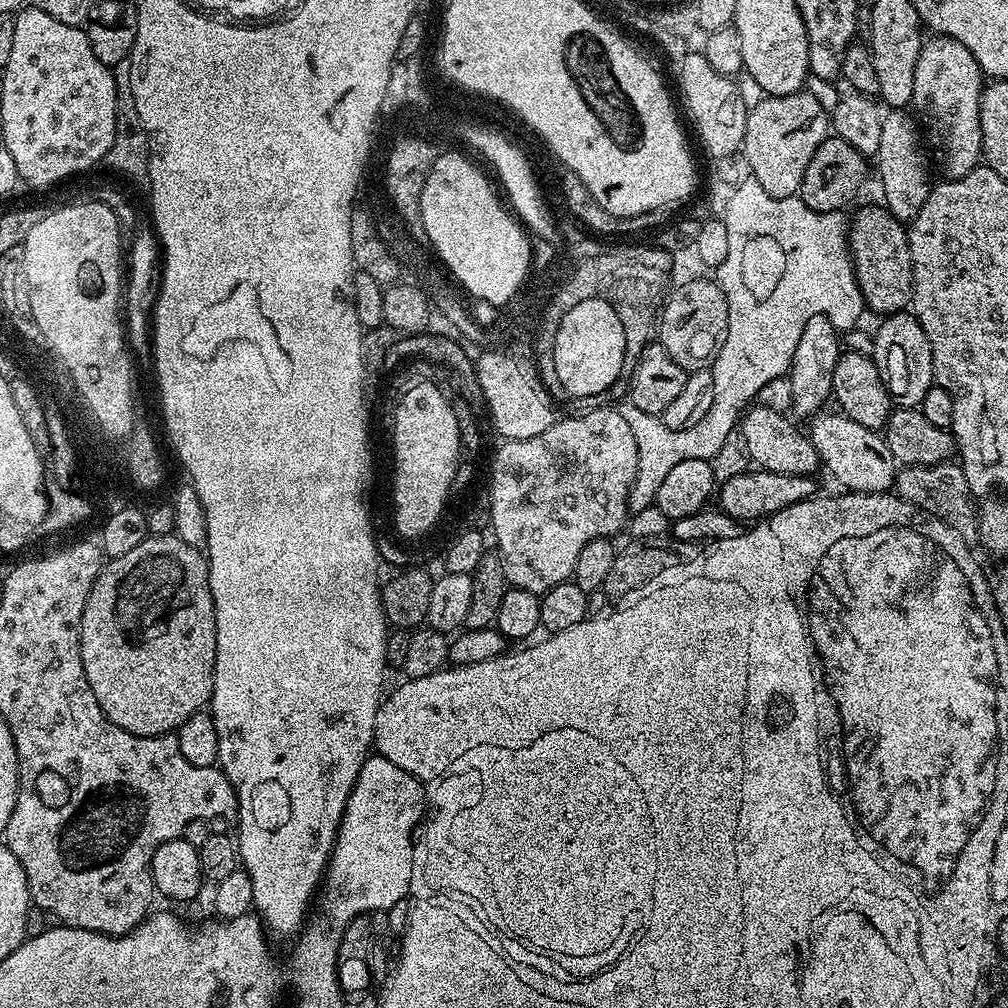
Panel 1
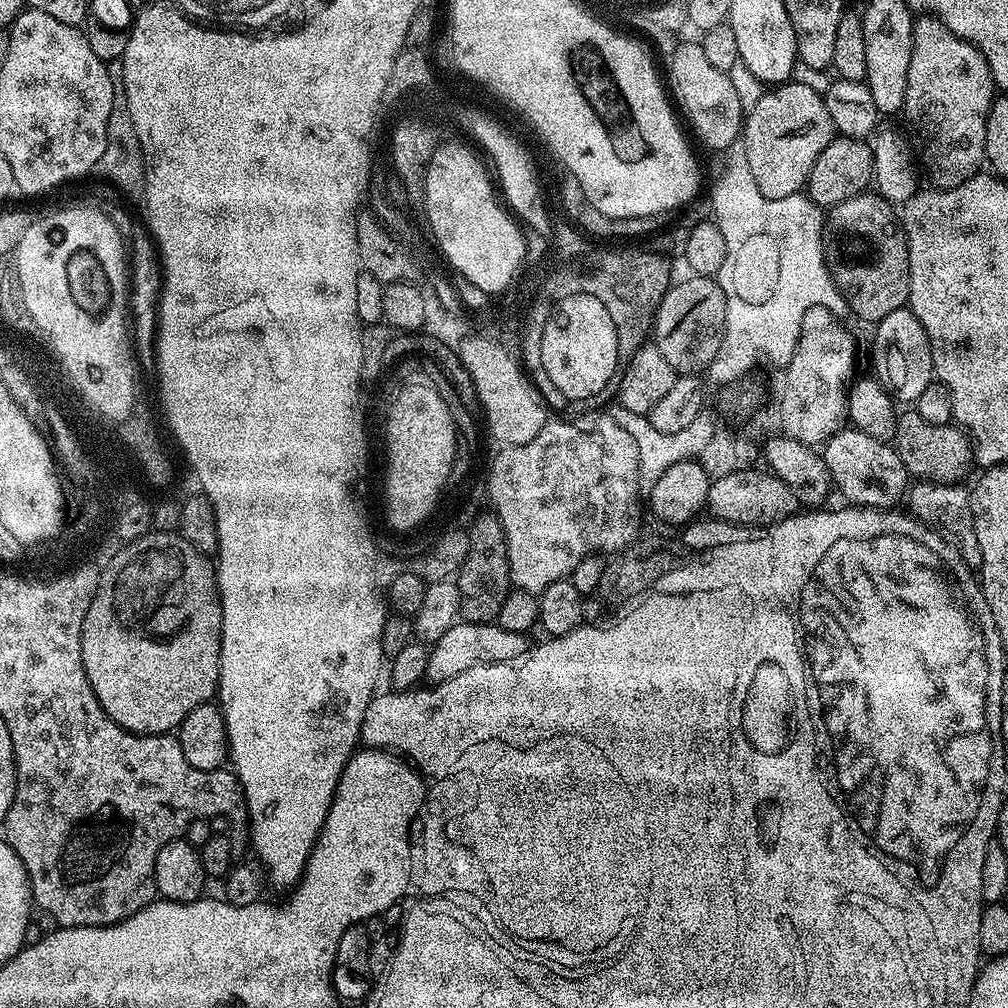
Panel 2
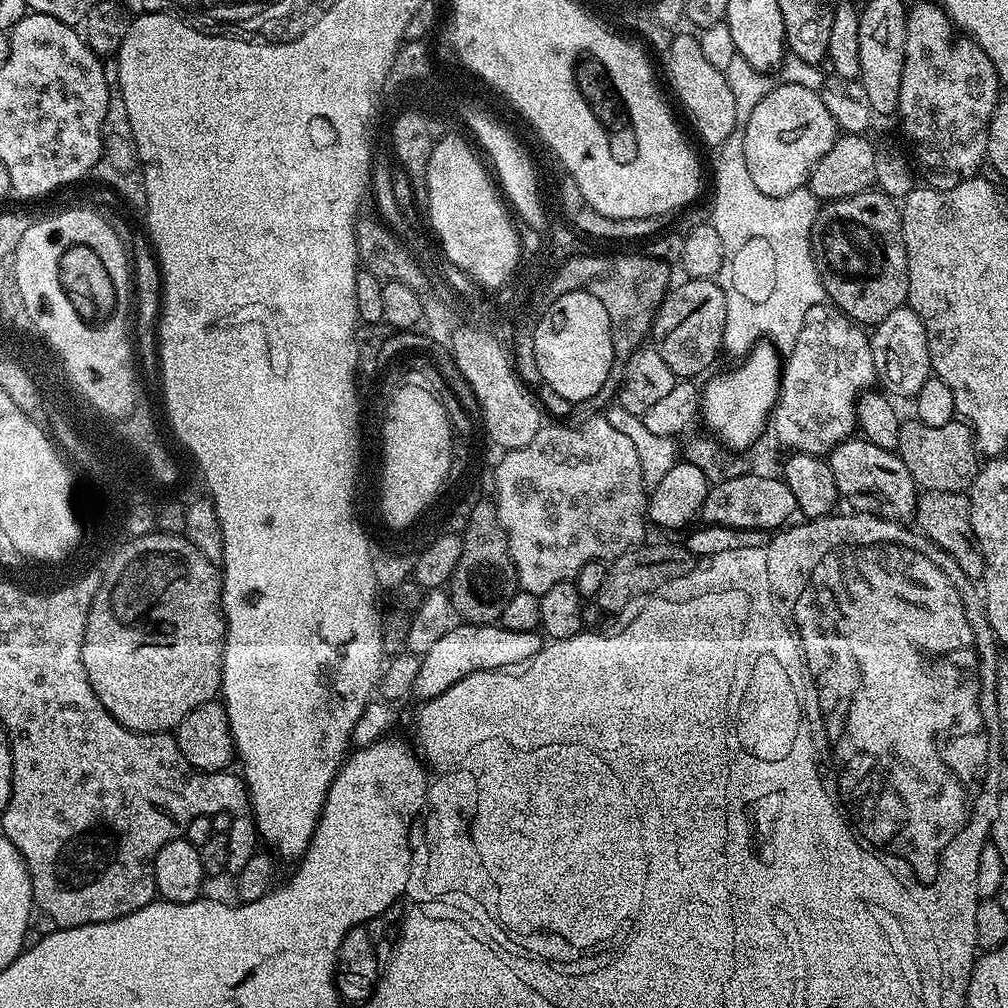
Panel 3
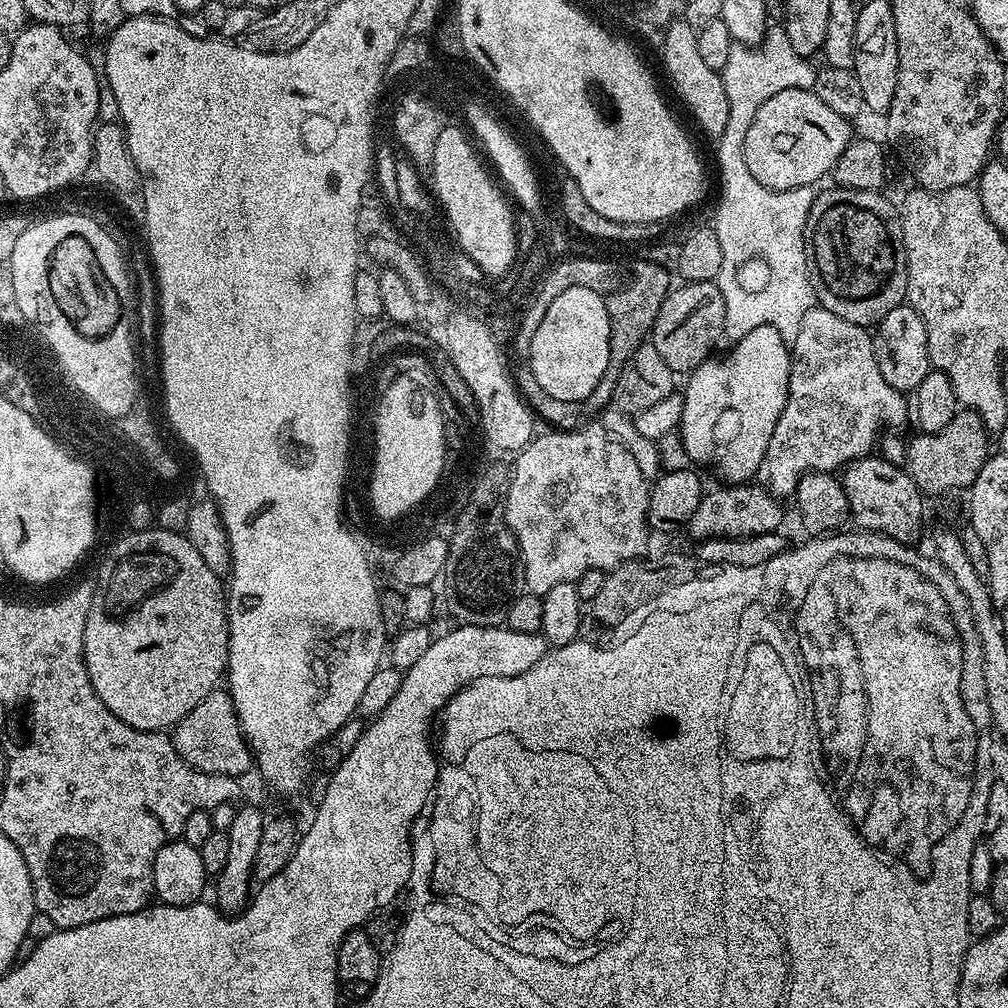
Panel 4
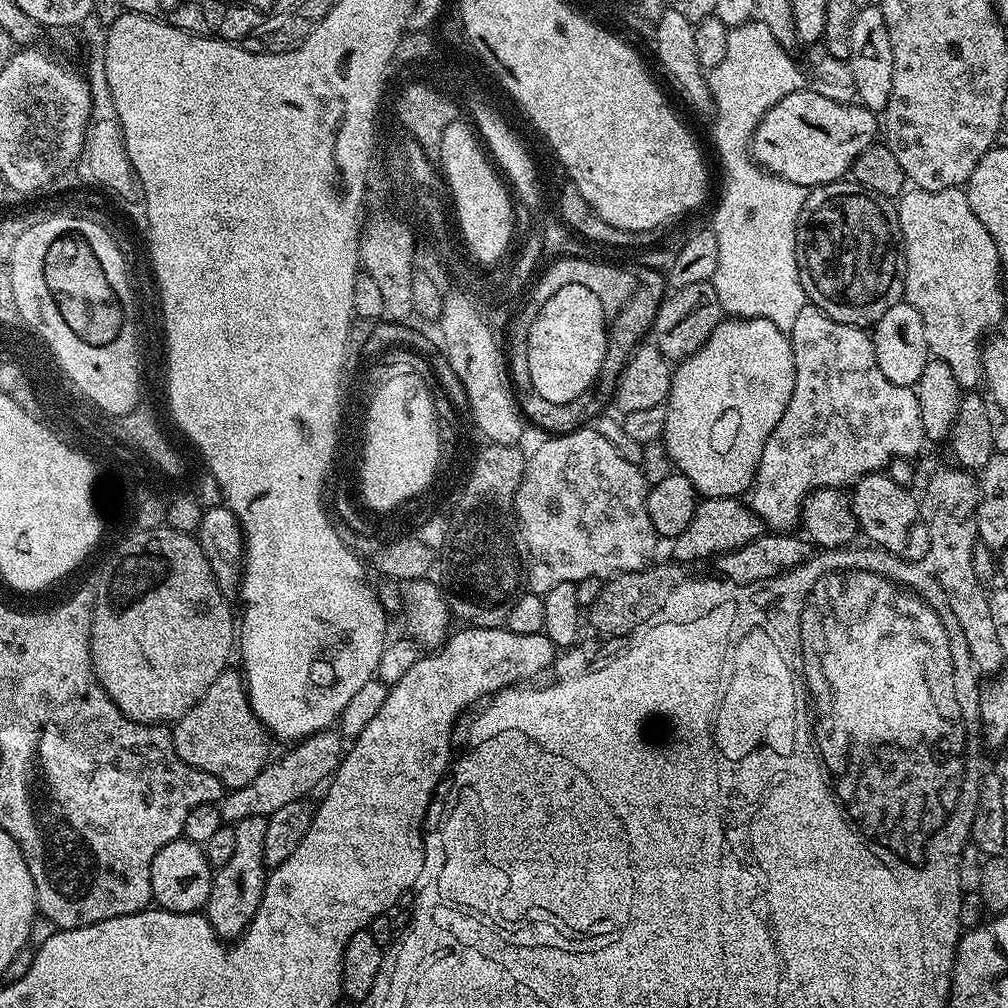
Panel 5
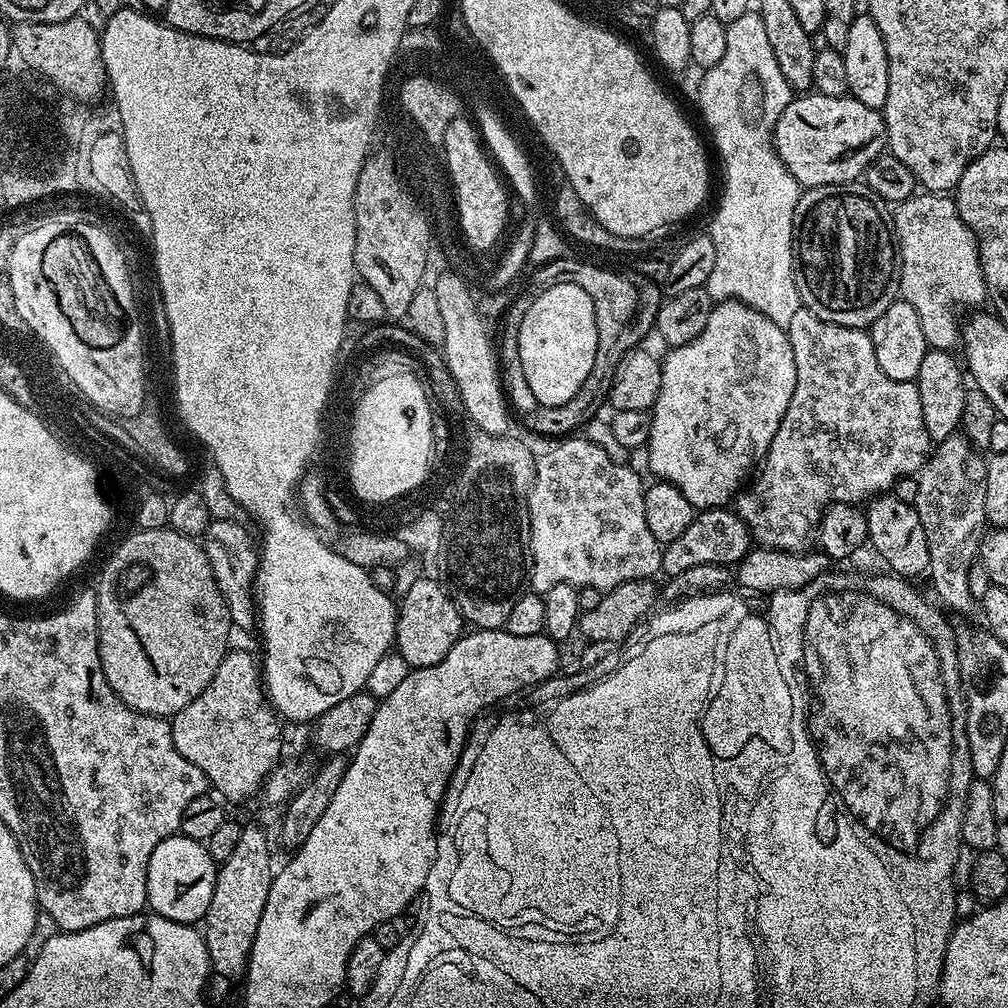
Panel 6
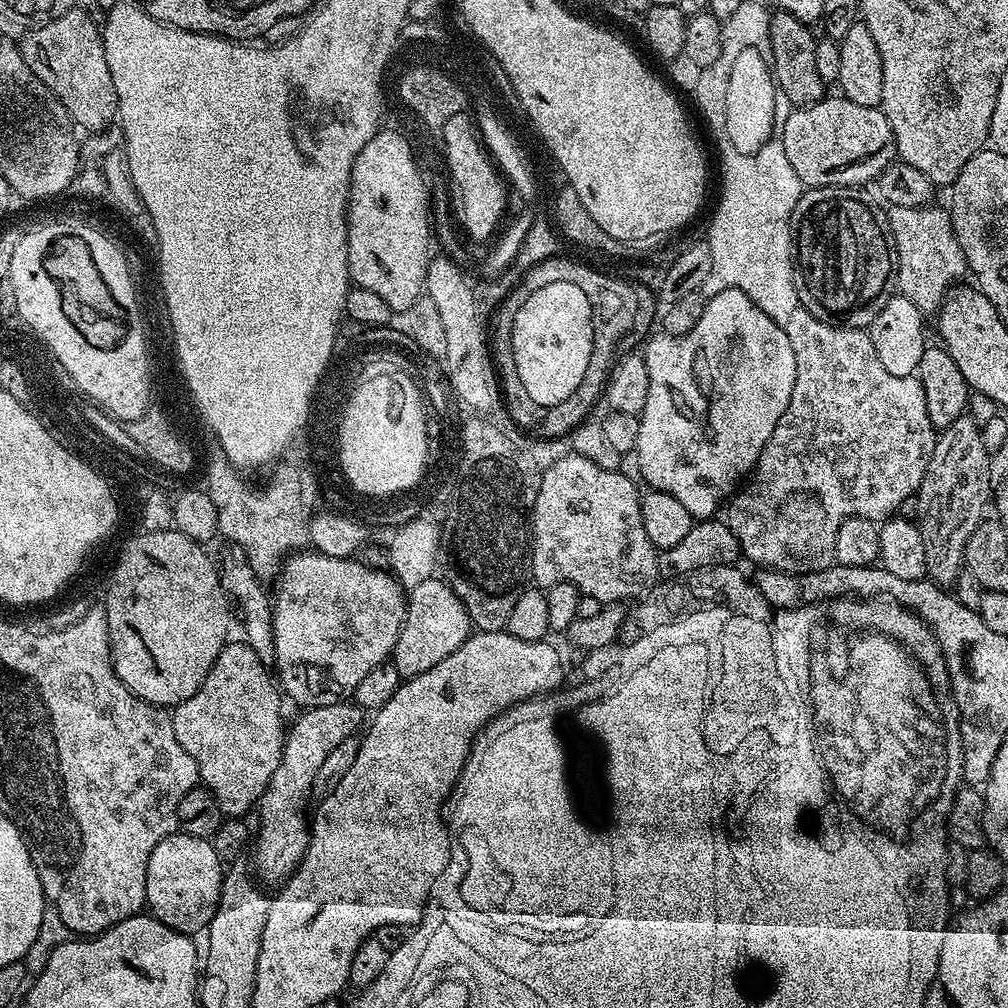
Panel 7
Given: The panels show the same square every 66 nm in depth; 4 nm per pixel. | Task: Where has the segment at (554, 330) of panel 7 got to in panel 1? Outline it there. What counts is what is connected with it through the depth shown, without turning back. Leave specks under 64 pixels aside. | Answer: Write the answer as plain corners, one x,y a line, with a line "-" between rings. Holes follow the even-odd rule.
585,300
571,307
564,315
564,324
558,330
556,341
556,368
578,398
602,395
618,374
622,374
626,336
610,302

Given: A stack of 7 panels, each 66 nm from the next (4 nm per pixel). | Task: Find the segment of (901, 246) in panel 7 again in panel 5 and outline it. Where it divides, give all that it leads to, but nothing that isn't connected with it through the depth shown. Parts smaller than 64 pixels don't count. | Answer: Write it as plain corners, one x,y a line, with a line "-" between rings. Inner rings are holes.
912,188
899,197
895,205
900,223
900,239
904,242
904,295
903,299
918,314
922,314
922,327
926,330
926,346
935,359
950,366
961,389
976,390
981,387
984,374
982,339
1000,324
1004,316
1004,292
1000,289
1000,259
994,246
994,238
978,222
974,210
970,210
968,194
964,188
950,190
922,190

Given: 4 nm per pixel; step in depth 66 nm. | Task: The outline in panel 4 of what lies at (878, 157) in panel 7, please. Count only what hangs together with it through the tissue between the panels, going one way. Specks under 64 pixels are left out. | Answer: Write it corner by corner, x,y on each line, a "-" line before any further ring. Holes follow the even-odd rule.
791,88
779,91
758,108
743,140
743,157
752,177
768,189
805,188
825,178
853,139
851,121
822,102
815,91

